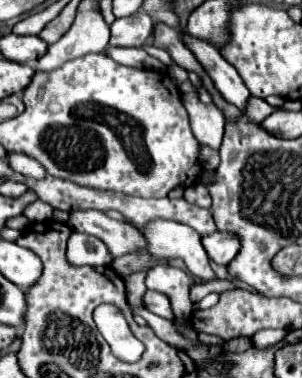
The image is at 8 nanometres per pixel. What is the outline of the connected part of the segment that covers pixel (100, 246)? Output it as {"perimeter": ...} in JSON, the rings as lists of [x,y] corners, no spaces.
{"perimeter":[[[72,232],[72,248],[66,250],[66,260],[72,266],[110,266],[112,254],[100,238]]]}

